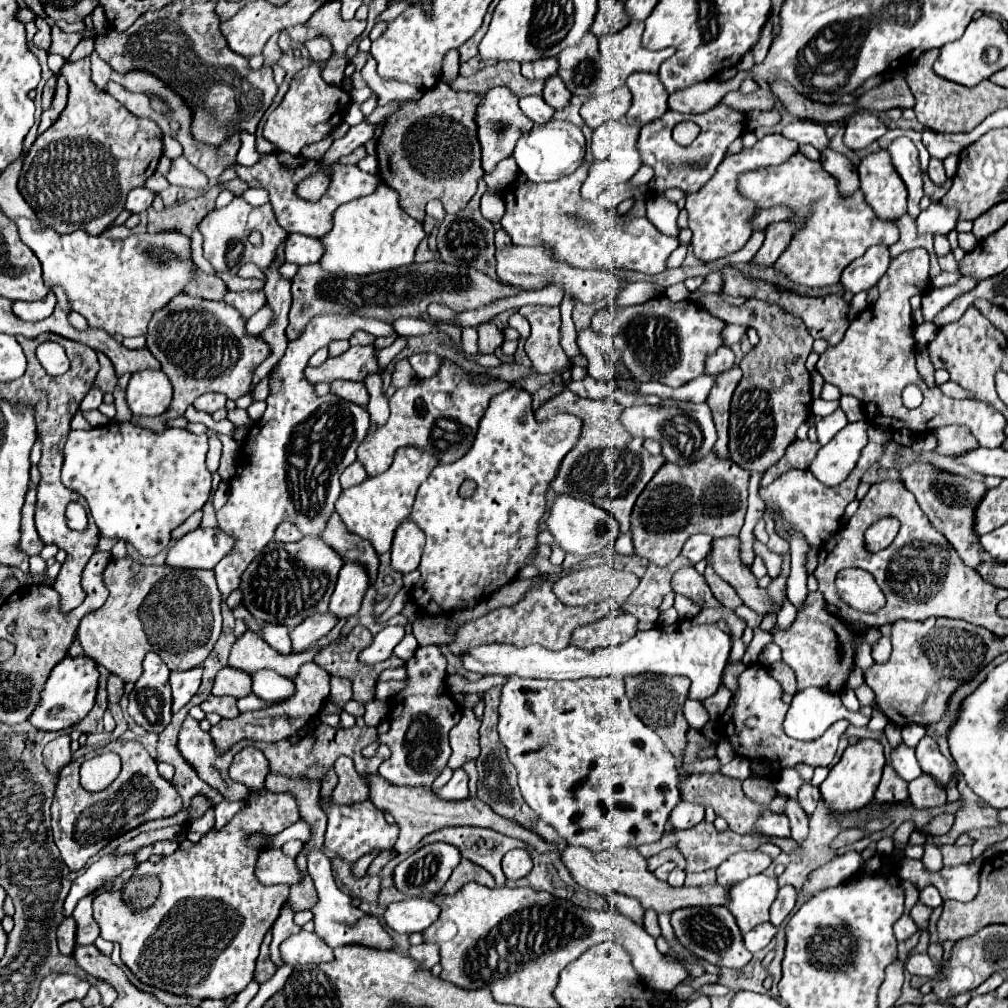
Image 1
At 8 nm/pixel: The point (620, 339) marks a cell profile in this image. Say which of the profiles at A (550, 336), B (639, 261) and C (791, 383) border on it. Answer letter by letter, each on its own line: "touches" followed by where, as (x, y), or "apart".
A: apart
B: apart
C: touches (709, 312)

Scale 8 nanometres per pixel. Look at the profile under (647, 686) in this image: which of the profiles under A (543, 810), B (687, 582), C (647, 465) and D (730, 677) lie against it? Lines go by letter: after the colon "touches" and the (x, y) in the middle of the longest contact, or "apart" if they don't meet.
A: touches (648, 726)
B: apart
C: apart
D: apart

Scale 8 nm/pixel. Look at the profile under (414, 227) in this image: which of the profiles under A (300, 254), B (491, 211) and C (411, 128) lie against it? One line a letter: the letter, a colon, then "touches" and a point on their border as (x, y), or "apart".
A: touches (323, 249)
B: apart
C: touches (400, 205)

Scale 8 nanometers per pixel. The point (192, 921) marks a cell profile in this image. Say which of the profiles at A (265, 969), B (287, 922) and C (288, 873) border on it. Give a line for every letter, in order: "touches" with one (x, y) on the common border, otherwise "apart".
A: touches (258, 954)
B: touches (276, 919)
C: touches (259, 880)

